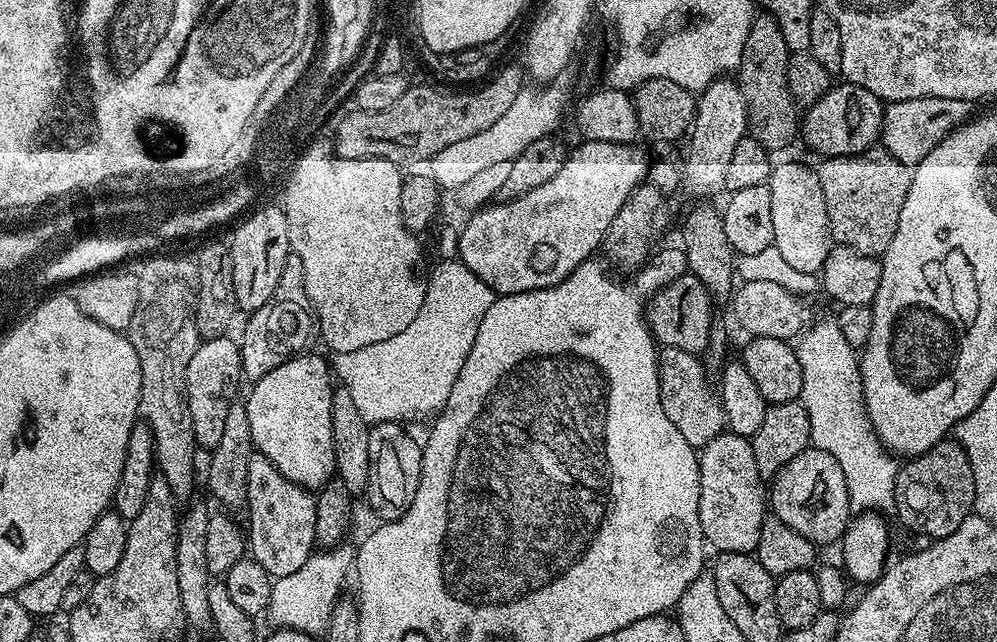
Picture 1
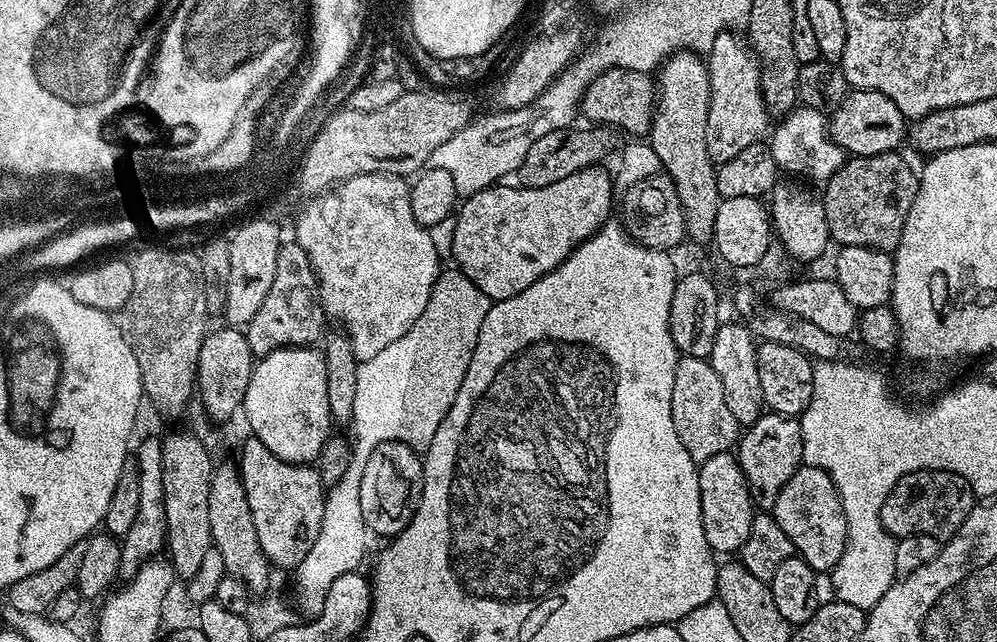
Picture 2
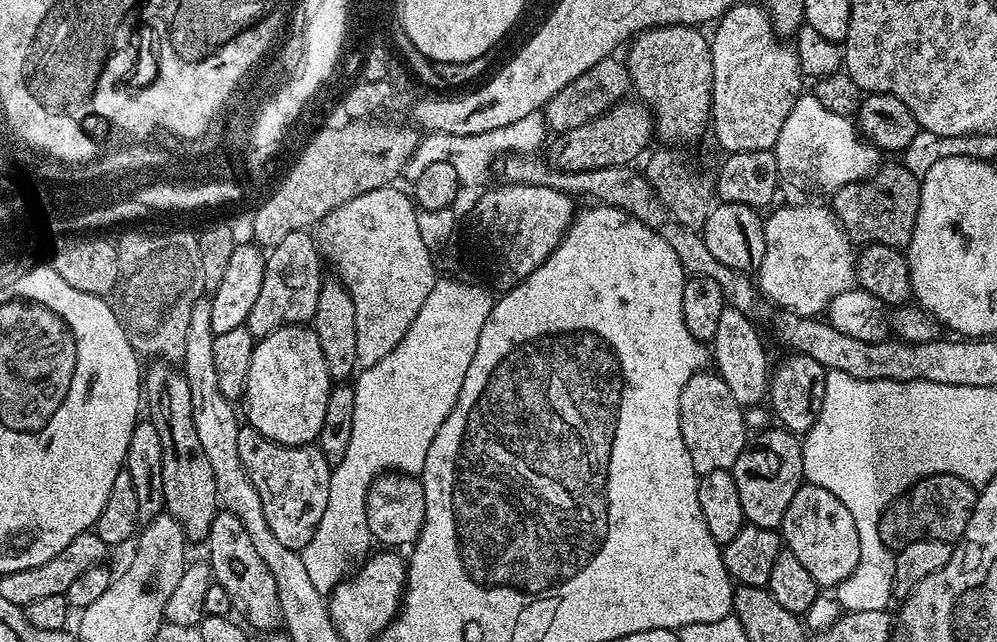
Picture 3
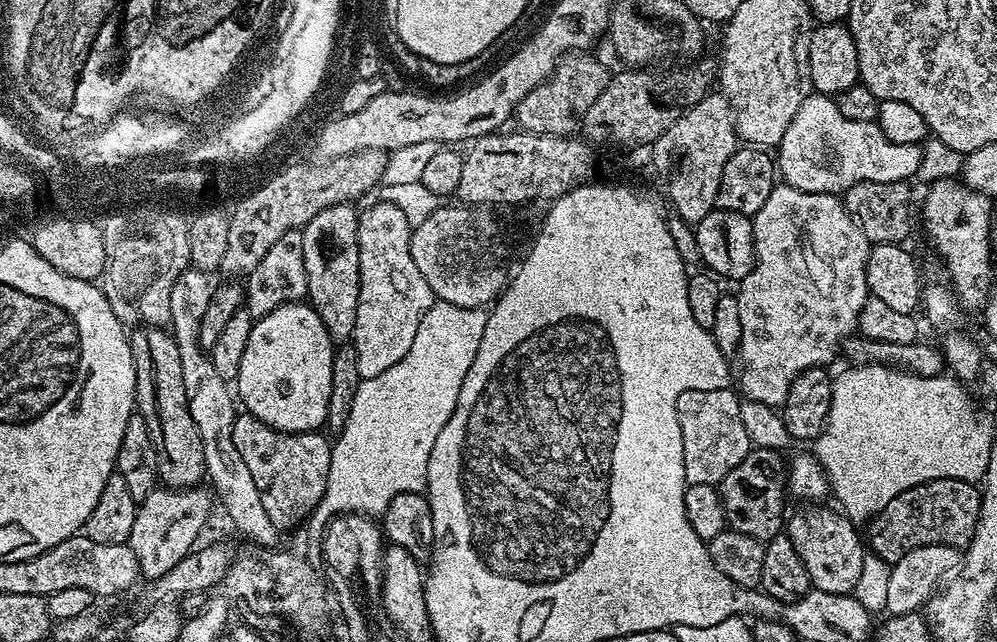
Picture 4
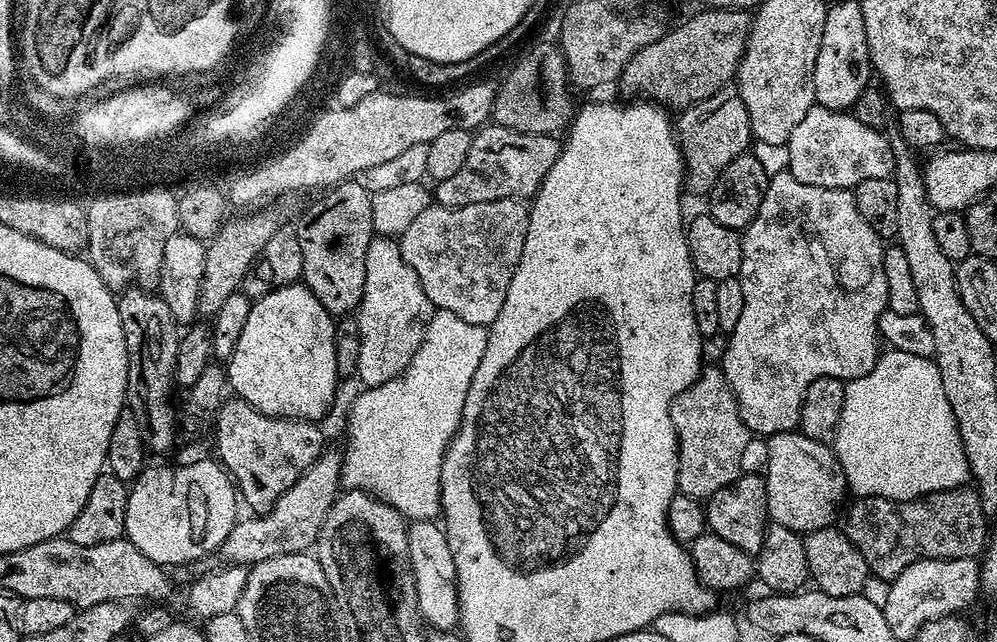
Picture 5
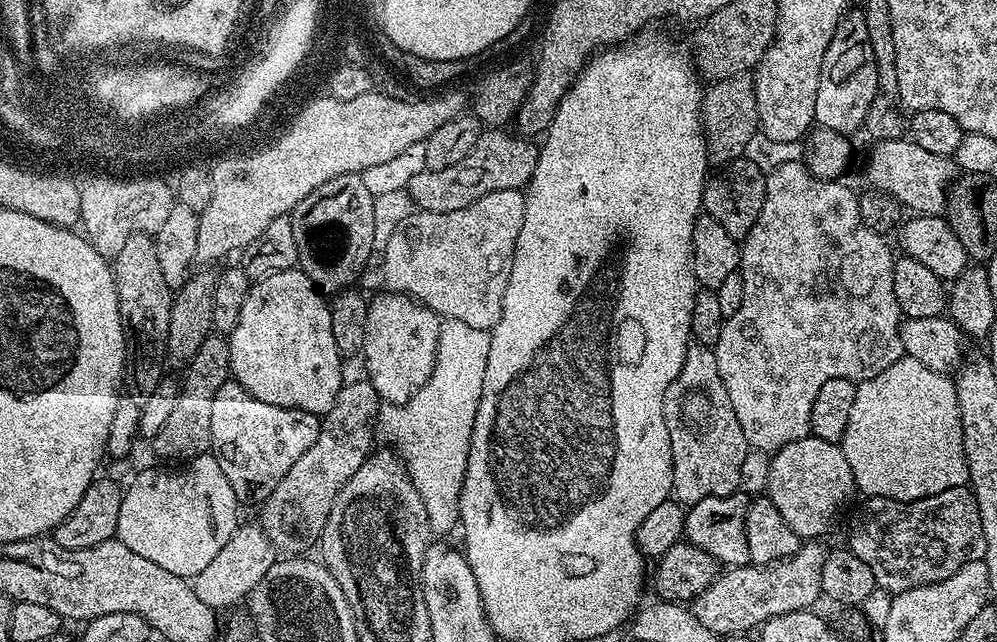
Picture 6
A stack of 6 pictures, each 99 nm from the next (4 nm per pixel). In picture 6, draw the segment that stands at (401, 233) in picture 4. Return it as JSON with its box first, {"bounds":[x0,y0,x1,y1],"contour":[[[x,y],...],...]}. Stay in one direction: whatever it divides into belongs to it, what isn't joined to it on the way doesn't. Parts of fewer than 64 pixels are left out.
{"bounds":[362,291,441,405],"contour":[[[381,291],[381,296],[372,296],[368,302],[368,317],[364,331],[362,361],[368,383],[374,386],[385,405],[405,404],[432,376],[436,365],[436,347],[440,337],[441,317],[431,312],[423,304],[404,295],[403,292]]]}

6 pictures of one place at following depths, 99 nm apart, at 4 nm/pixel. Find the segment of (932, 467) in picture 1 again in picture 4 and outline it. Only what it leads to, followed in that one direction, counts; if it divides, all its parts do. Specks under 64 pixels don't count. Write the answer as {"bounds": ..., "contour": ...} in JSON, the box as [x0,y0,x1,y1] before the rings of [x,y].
{"bounds":[867,478,981,562],"contour":[[[938,478],[930,482],[922,482],[910,490],[902,490],[898,498],[890,498],[890,502],[886,502],[886,506],[882,506],[879,512],[867,521],[867,547],[871,555],[889,562],[895,562],[898,558],[902,558],[902,554],[918,546],[950,546],[963,550],[974,538],[974,530],[978,526],[981,495],[981,489],[973,481],[955,480],[954,478]]]}

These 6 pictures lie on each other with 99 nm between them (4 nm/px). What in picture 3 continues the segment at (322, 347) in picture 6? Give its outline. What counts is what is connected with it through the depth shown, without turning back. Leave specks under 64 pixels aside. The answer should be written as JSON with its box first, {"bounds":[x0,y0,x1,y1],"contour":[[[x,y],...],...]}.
{"bounds":[242,324,333,446],"contour":[[[287,324],[269,336],[261,336],[256,340],[256,349],[252,351],[250,374],[246,378],[246,390],[242,397],[242,405],[248,411],[247,423],[258,430],[258,434],[286,446],[302,446],[319,441],[322,418],[326,418],[328,391],[333,383],[326,370],[326,358],[318,342],[318,334],[311,327]]]}

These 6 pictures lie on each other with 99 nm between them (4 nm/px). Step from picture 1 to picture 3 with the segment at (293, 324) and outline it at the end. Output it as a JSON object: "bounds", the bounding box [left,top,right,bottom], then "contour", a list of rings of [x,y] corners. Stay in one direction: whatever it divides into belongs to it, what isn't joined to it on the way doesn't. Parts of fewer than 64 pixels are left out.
{"bounds":[246,231,322,338],"contour":[[[311,231],[286,234],[274,252],[264,257],[264,277],[262,290],[250,309],[250,318],[246,327],[253,338],[269,336],[274,330],[284,328],[287,324],[311,325],[318,310],[318,294],[322,283],[320,276],[322,253]]]}

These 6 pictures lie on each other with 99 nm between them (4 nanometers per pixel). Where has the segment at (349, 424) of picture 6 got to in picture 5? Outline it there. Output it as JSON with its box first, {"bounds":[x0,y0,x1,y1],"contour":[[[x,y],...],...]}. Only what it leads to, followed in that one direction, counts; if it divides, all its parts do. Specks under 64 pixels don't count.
{"bounds":[218,450,344,566],"contour":[[[325,450],[320,453],[320,457],[274,502],[274,506],[265,516],[255,514],[249,515],[249,520],[244,518],[237,519],[236,525],[230,530],[226,542],[218,549],[218,556],[221,556],[223,563],[228,566],[251,566],[262,562],[266,558],[278,558],[282,554],[298,554],[299,552],[308,552],[315,545],[316,540],[320,537],[320,527],[324,525],[324,519],[328,517],[328,511],[336,501],[337,496],[341,495],[342,485],[340,483],[340,471],[344,465],[344,457],[339,451],[331,452]]]}

